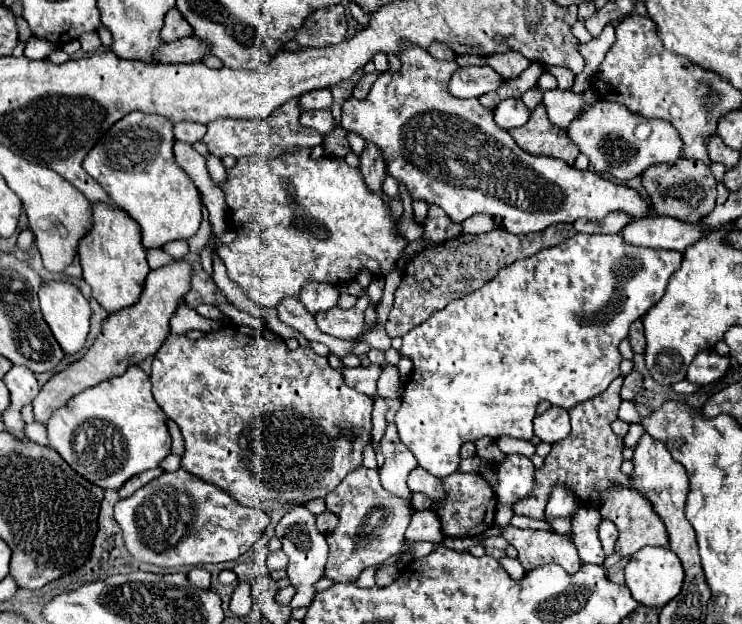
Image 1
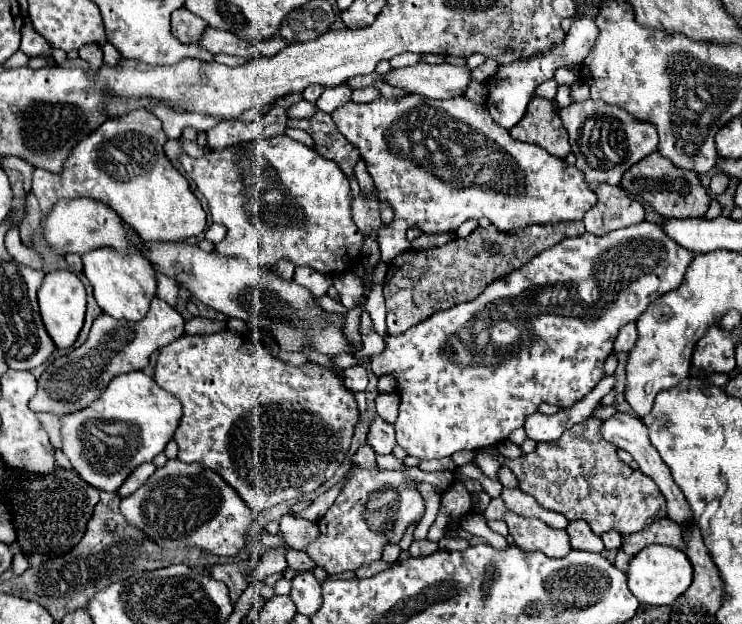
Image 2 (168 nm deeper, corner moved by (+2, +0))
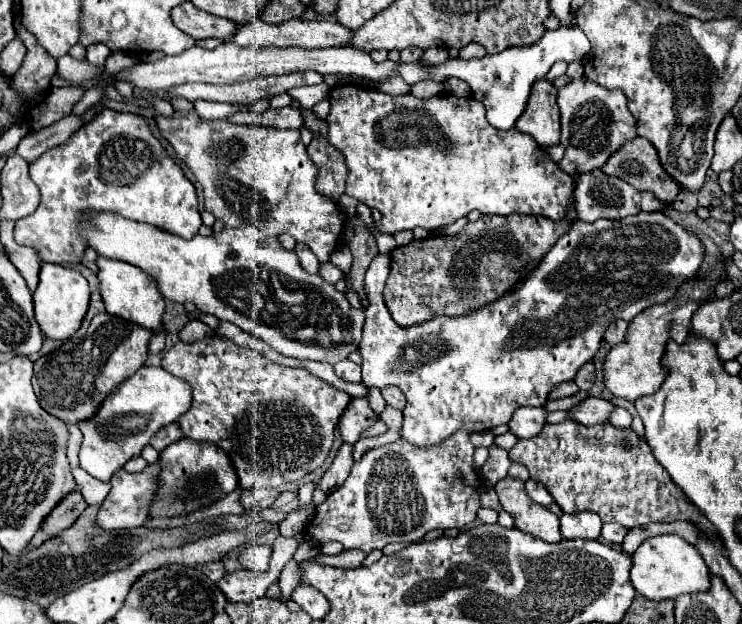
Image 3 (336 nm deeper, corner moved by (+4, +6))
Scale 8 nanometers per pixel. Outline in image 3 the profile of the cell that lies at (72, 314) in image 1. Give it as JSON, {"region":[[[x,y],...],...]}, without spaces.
{"region":[[[42,264],[40,270],[40,284],[34,292],[34,310],[36,320],[42,328],[42,332],[52,340],[66,340],[70,338],[82,324],[82,318],[88,310],[90,302],[90,288],[86,278],[70,268],[70,266],[58,266],[58,264]]]}

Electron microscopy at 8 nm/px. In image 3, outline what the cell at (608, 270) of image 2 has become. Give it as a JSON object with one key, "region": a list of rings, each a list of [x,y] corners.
{"region":[[[640,212],[624,220],[596,220],[592,224],[576,220],[572,230],[552,246],[544,260],[540,260],[540,266],[528,272],[512,290],[492,304],[464,316],[434,316],[424,324],[400,328],[382,302],[390,258],[378,254],[364,278],[364,290],[370,304],[364,310],[366,324],[358,346],[362,356],[362,382],[376,388],[394,384],[404,392],[406,408],[402,410],[404,422],[400,438],[414,446],[436,446],[458,430],[468,434],[492,430],[500,424],[508,424],[514,410],[520,406],[544,406],[552,388],[572,382],[576,372],[594,358],[604,328],[608,328],[612,320],[622,318],[630,322],[642,310],[672,298],[684,280],[696,276],[702,258],[704,246],[698,236],[684,230],[662,212]]]}

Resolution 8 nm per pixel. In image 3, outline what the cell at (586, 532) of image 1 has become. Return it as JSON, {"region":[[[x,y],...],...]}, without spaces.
{"region":[[[594,512],[564,514],[560,518],[560,530],[564,538],[598,538],[602,520]]]}

